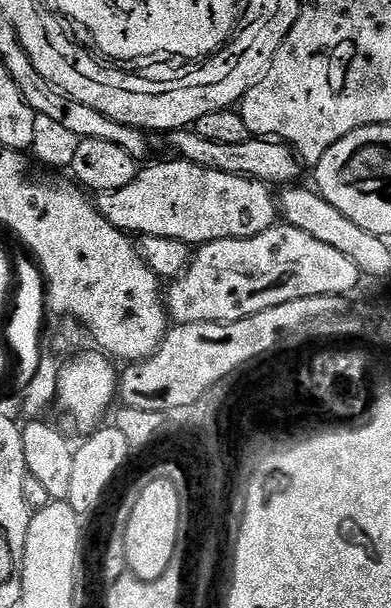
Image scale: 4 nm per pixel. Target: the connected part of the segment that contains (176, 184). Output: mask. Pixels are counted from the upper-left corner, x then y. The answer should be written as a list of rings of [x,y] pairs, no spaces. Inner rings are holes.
[[[174,161],[175,163],[155,163],[152,167],[144,166],[125,185],[125,189],[117,189],[100,194],[97,199],[99,211],[118,231],[130,233],[132,236],[173,237],[188,245],[198,245],[222,239],[244,239],[257,237],[257,233],[265,233],[265,229],[276,226],[277,199],[272,188],[259,179],[249,179],[246,175],[230,175],[220,171],[207,171],[195,163]]]

